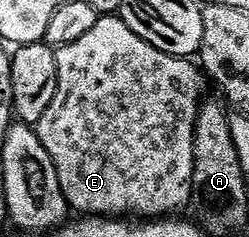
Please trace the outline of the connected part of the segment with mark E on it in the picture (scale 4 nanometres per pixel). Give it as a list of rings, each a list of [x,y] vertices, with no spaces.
[[[99,16],[96,27],[88,31],[88,35],[76,39],[76,43],[68,43],[57,50],[58,58],[58,82],[56,83],[56,95],[52,98],[52,107],[48,114],[48,122],[37,126],[38,137],[43,143],[48,155],[52,157],[56,167],[56,174],[60,179],[60,191],[64,191],[64,199],[71,210],[78,215],[91,217],[108,217],[122,219],[129,215],[134,219],[166,219],[171,215],[178,215],[185,205],[189,206],[192,201],[193,191],[193,141],[196,131],[198,109],[204,102],[202,95],[202,81],[204,73],[193,60],[185,57],[173,57],[164,51],[156,51],[136,31],[129,29],[121,16]]]

